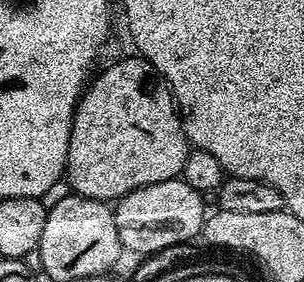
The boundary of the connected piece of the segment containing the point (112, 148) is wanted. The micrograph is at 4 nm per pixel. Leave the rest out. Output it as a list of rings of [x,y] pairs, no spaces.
[[[131,54],[127,60],[108,65],[95,80],[93,77],[79,96],[78,105],[74,108],[64,176],[77,195],[89,200],[117,202],[137,188],[181,177],[184,158],[190,149],[178,106],[166,81],[148,61]]]

